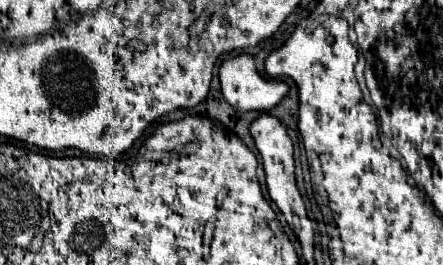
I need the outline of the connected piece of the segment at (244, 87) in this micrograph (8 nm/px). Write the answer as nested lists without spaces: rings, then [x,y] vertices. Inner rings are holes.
[[[243,53],[239,57],[227,57],[227,59],[223,59],[223,63],[219,67],[219,81],[221,81],[221,93],[223,93],[225,101],[231,107],[239,109],[239,111],[269,111],[289,91],[287,83],[261,77],[257,73],[257,69],[255,69],[255,59],[251,55],[247,55],[247,53]]]

